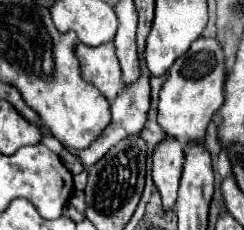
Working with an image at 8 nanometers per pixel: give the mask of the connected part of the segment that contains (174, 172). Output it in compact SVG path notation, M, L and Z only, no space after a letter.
M164 139L152 157L154 185L162 195L164 209L174 209L184 165L184 147L176 139Z

